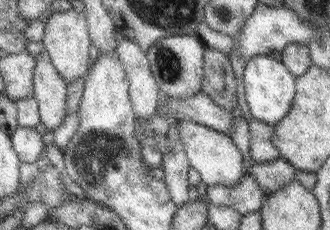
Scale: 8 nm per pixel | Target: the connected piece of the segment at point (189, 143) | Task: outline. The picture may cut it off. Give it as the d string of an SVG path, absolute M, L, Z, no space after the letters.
M176 121L178 126L178 136L184 148L184 154L189 168L198 173L202 184L208 186L235 186L239 179L244 176L245 170L242 166L242 156L240 151L232 143L232 138L216 132L208 127L200 126L192 121Z

